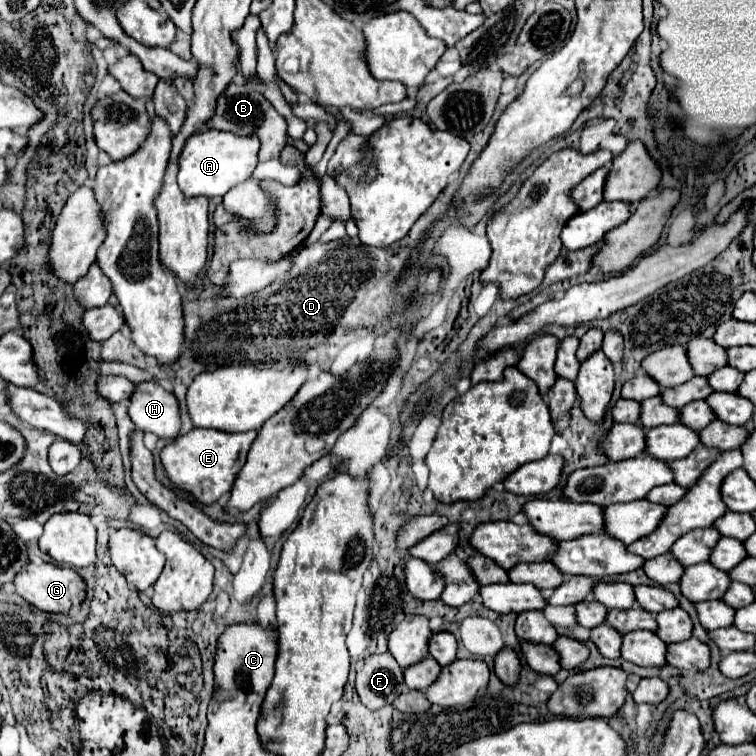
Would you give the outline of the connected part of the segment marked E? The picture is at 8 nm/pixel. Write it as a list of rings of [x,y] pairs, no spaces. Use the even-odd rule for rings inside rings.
[[[192,429],[186,435],[172,439],[162,449],[160,457],[166,467],[168,477],[184,493],[190,493],[196,501],[208,505],[208,503],[218,501],[224,493],[232,489],[234,479],[238,471],[242,469],[254,439],[256,439],[256,431],[224,433],[224,431],[214,431],[214,429]]]

